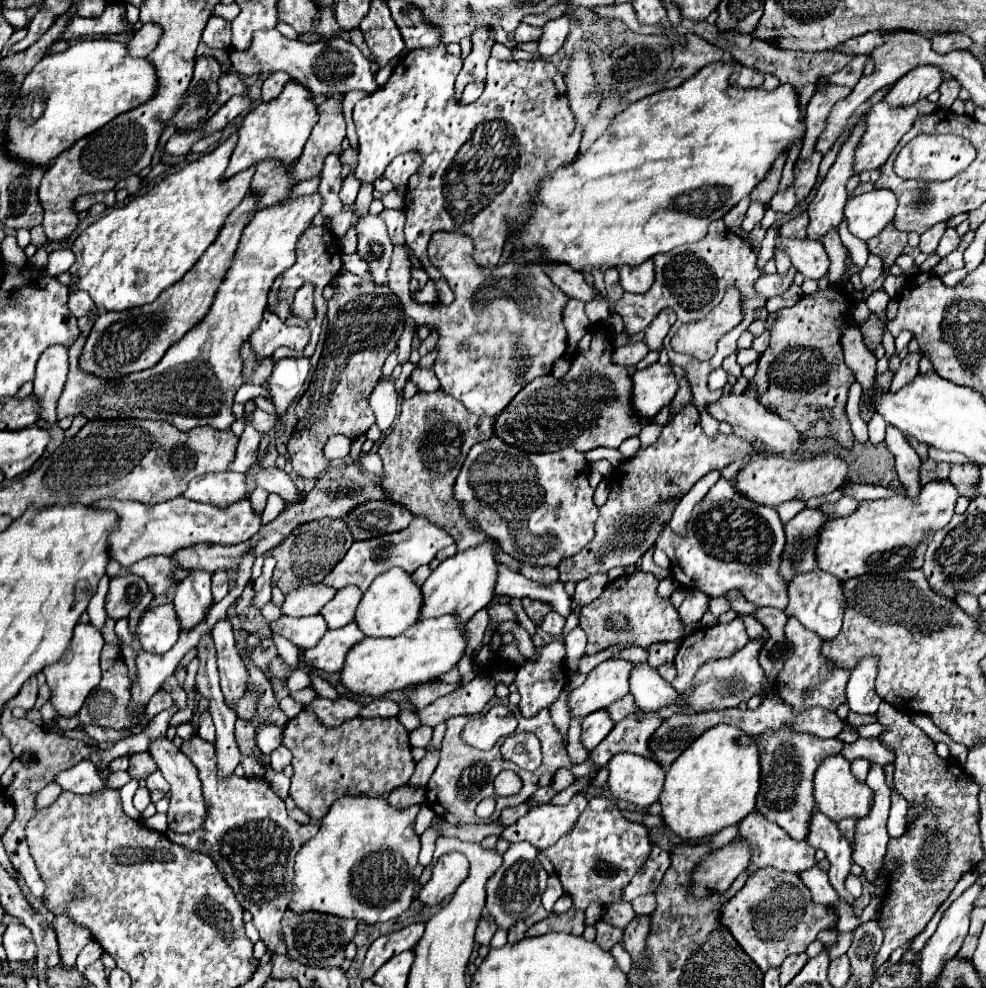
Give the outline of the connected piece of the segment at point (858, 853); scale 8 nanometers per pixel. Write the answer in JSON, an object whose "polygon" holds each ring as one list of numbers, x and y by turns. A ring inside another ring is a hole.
{"polygon":[[872,764,866,784,874,790,874,804,868,816,856,822,852,860,864,870,866,880,874,882,878,870,884,866,886,846,890,840,886,832,886,820,890,810,890,788,886,786,884,772,878,764]]}

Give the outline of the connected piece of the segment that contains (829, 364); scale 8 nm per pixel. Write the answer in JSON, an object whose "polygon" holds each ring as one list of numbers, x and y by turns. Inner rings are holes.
{"polygon":[[828,288,802,296,794,306,776,312,776,322,770,326,770,346,758,360,758,372,752,386,758,388,758,400,780,412,784,420,792,422,800,434,806,434,818,420,828,420,831,425,828,436,850,450,854,446,854,434,846,416,848,388,854,382,854,372,844,364,840,330,848,324,848,292,840,288]]}

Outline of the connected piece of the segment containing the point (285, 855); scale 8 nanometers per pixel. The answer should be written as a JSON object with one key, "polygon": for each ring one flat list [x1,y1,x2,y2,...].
{"polygon":[[200,736,184,740,180,750,198,768,198,776,202,780,202,796,206,802,206,820,196,832,178,834,168,828,166,836,180,846,212,856,224,880,234,890,236,900,252,914,252,922,268,950,272,954,286,954,280,920,286,912,288,896,292,894,294,856,304,842,318,834,318,826,302,826,294,822,286,814,284,800,270,788,266,780,250,780,238,776,218,780,216,748,200,740]]}

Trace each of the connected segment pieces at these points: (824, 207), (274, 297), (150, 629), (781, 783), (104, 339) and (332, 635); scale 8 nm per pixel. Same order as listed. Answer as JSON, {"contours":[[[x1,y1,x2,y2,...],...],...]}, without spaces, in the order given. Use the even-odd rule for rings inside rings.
{"contours":[[[864,118,860,120,860,124,854,128,852,136,850,136,850,138,846,140,846,144,842,146,842,150,840,150,840,154,838,154,838,160,834,162,834,166,832,166,830,172,826,174,824,182,820,184,820,188,818,188,818,192,816,192,816,196,814,196,814,200,810,202,810,206,808,206,810,222,808,222,808,228,806,228,806,232,808,232,806,238,808,238,808,240,822,240,832,228,838,228,838,226,840,226,840,222,842,222,842,218,844,218,842,210,844,210,844,204,846,204,846,200,848,200,846,182,848,182,848,178,852,176,852,152,856,150,856,140,860,140,862,132,864,132]],[[314,226,314,228,308,228,304,232,304,236,300,236,300,240,296,242,296,262,294,266,290,266,286,272,282,272,282,276,278,276,268,292,268,310,272,314,276,314,282,322,286,322,288,326,310,326,312,328,312,340,310,340,310,346,306,346,306,350,302,352,304,356,312,356,314,348,316,348,316,342,318,342,318,334,320,334,320,324,322,324,322,318,326,316,326,300,322,298,322,290,328,282,332,282,336,278,336,274,340,272,342,268,342,248,338,246,336,242,336,236,324,228,324,226],[304,284,314,284,314,308,316,308,316,320,300,320,298,316,292,314,292,300,294,300,294,294,298,288,302,288]],[[164,604,146,610,136,626,136,636,146,652,150,654,168,652,180,636,180,622,176,618,174,606]],[[788,726,778,730,768,730,756,738,760,752,760,792,756,796,756,810,764,814,770,822,784,828,794,840,806,840,808,824,814,812,812,780,820,762,832,754,840,754,844,742,823,739,814,734,796,732]],[[246,194,240,206,236,206,230,212,218,238,200,256,198,264,180,282,166,288,158,296,158,300,138,308,122,310,122,312,100,314,84,344,84,350,80,356,80,368,84,368,86,372,96,372,96,376,116,378,116,376,126,376,126,374,156,366,162,360,164,352,206,316,212,304,212,296,216,294,216,288,224,280,224,274,232,262,242,230,254,216,256,202,258,202,256,196]],[[348,624,338,630,328,630,314,648,308,648,300,656,300,664,322,672,340,672,348,648,360,642,364,634,356,624]]]}

